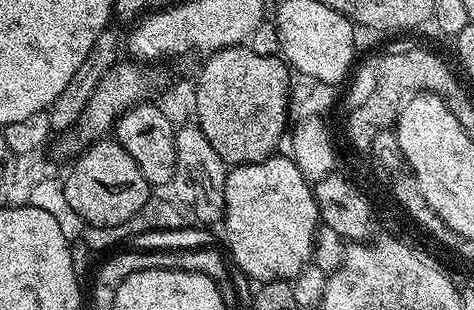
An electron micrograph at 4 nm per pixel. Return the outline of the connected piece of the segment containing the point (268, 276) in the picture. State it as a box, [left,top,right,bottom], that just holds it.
[222,155,320,283]

